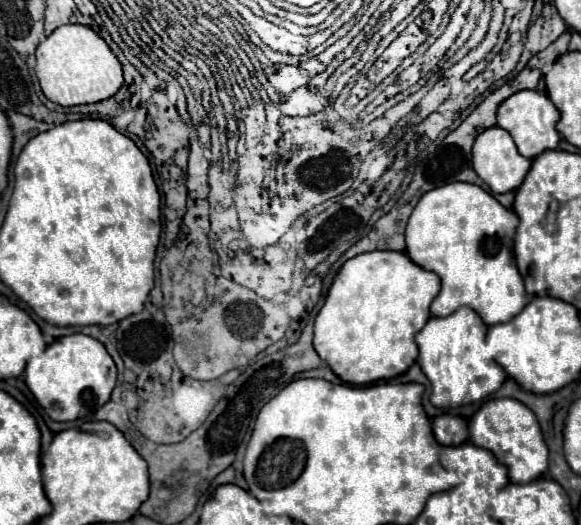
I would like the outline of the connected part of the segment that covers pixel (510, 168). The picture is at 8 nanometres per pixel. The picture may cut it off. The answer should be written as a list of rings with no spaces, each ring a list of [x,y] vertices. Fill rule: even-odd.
[[[490,127],[486,131],[482,131],[472,147],[472,167],[476,171],[476,175],[490,187],[492,193],[508,193],[518,189],[518,185],[524,181],[528,169],[530,169],[530,159],[522,157],[510,137],[508,131],[504,131],[502,127]]]

